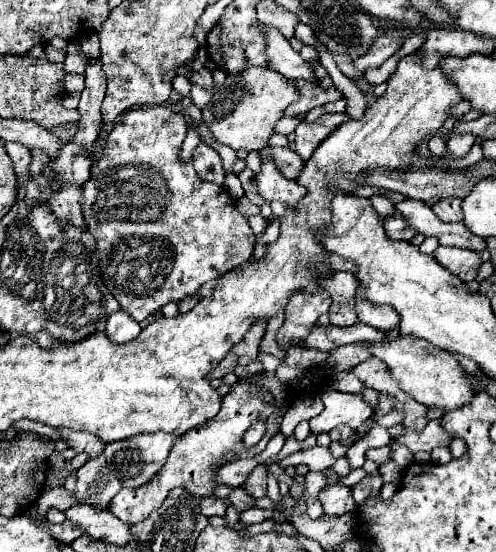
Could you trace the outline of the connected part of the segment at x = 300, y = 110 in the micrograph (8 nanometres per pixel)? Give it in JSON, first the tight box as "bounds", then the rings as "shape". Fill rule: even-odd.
{"bounds":[285,81,343,117],"shape":[[[297,81],[297,89],[301,93],[301,99],[297,103],[291,105],[291,109],[287,109],[285,115],[291,115],[291,117],[297,117],[297,115],[303,115],[315,107],[321,107],[325,103],[331,103],[331,101],[337,101],[343,97],[341,91],[337,91],[335,87],[329,87],[329,89],[323,89],[319,83],[315,81]]]}

